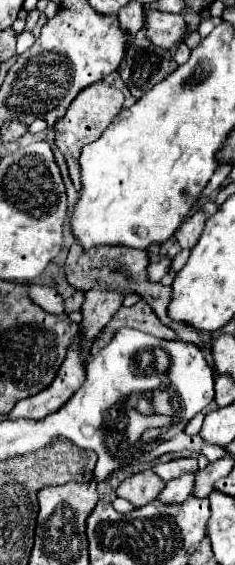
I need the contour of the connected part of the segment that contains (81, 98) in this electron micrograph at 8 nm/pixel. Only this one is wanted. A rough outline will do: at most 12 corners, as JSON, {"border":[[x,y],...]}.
{"border":[[107,83],[83,89],[55,125],[55,141],[81,191],[81,149],[123,107]]}

